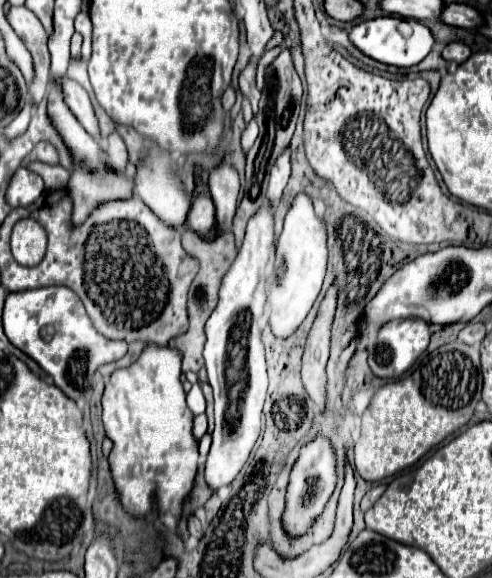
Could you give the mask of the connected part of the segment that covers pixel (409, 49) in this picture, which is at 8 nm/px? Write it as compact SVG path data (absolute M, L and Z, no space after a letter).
M380 16L380 18L374 18L374 20L360 22L360 24L350 28L348 38L364 56L368 56L376 62L400 66L400 68L408 68L408 66L422 62L434 46L432 32L422 22L396 18L396 16Z

